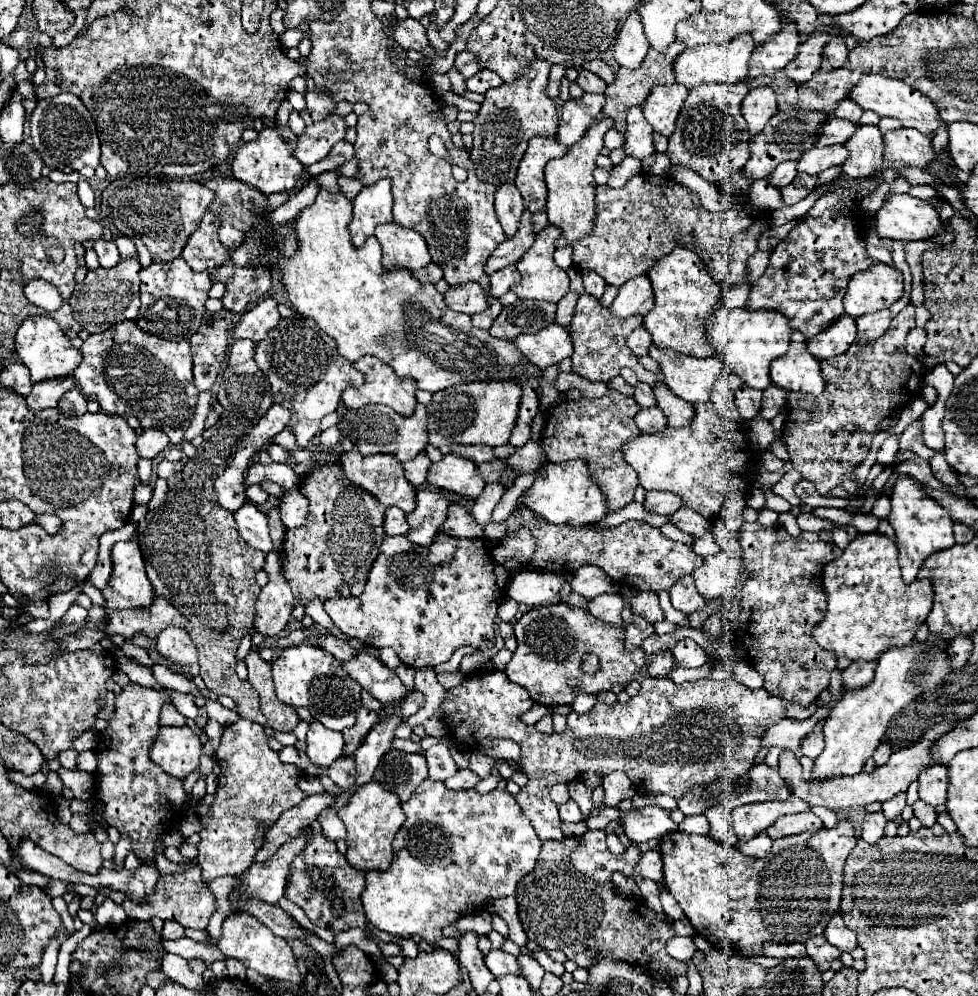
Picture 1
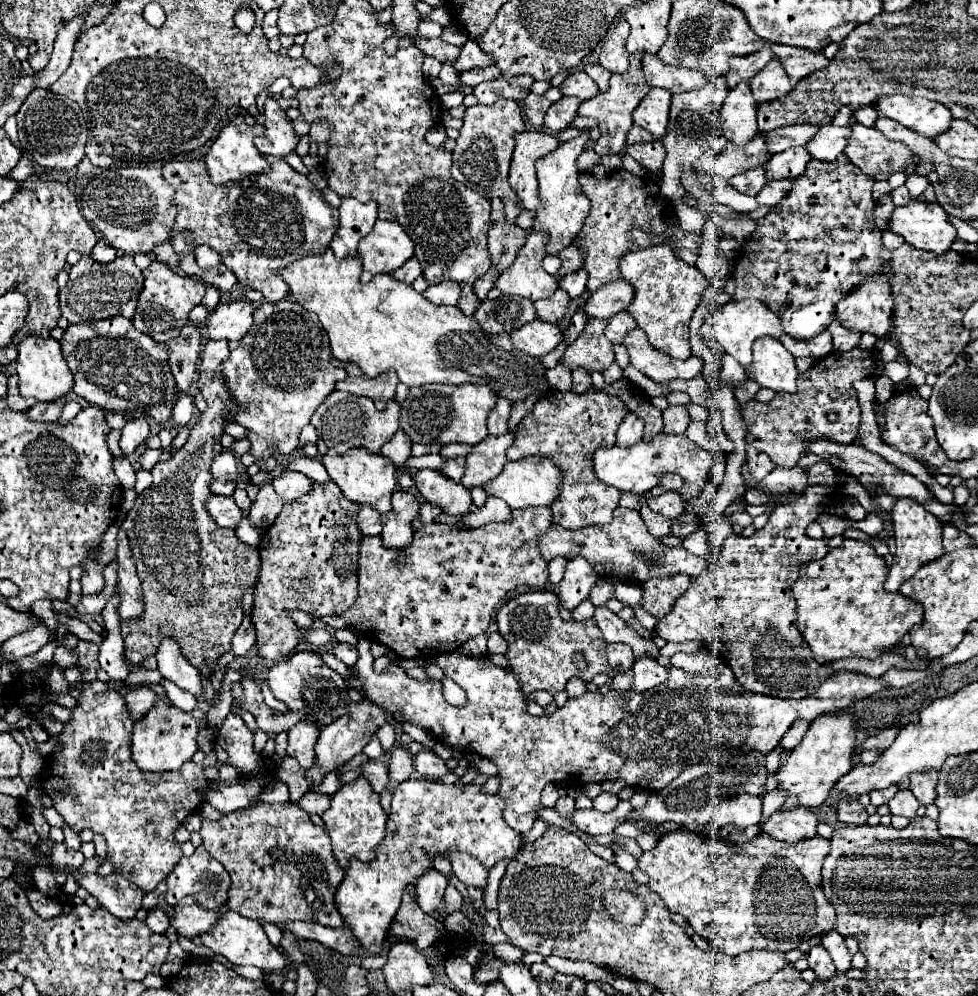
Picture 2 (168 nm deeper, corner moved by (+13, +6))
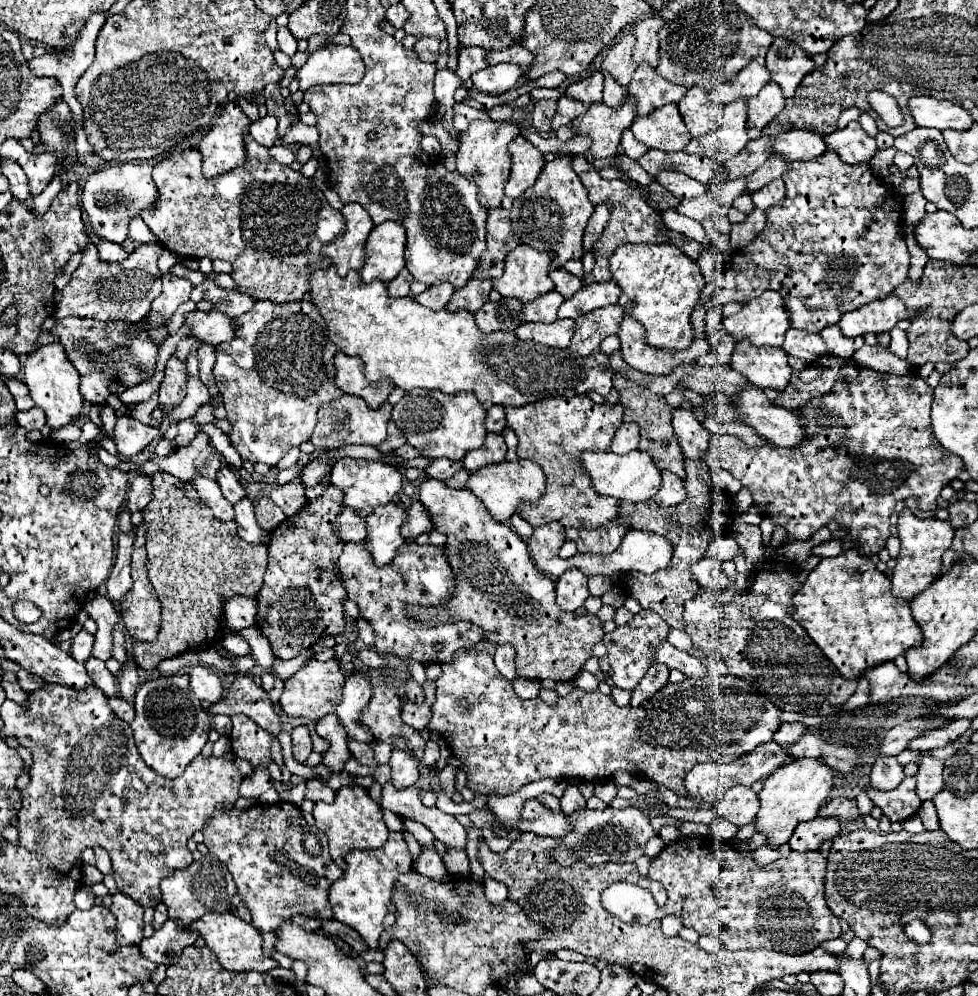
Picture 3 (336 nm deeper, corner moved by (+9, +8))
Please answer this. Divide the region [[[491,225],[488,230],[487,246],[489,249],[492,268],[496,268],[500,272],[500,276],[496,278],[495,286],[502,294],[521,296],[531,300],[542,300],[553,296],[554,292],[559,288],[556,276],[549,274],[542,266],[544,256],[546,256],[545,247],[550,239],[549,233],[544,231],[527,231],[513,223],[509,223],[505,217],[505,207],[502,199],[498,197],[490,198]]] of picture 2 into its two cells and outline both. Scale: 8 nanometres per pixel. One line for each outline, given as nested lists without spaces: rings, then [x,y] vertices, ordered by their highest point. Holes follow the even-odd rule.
[[[491,197],[490,205],[491,225],[486,237],[487,246],[492,268],[501,273],[515,261],[515,257],[525,244],[528,231],[507,221],[502,199]]]
[[[528,231],[525,244],[513,264],[496,278],[495,286],[502,294],[521,296],[534,301],[553,296],[559,288],[558,279],[542,266],[549,239],[547,232]]]

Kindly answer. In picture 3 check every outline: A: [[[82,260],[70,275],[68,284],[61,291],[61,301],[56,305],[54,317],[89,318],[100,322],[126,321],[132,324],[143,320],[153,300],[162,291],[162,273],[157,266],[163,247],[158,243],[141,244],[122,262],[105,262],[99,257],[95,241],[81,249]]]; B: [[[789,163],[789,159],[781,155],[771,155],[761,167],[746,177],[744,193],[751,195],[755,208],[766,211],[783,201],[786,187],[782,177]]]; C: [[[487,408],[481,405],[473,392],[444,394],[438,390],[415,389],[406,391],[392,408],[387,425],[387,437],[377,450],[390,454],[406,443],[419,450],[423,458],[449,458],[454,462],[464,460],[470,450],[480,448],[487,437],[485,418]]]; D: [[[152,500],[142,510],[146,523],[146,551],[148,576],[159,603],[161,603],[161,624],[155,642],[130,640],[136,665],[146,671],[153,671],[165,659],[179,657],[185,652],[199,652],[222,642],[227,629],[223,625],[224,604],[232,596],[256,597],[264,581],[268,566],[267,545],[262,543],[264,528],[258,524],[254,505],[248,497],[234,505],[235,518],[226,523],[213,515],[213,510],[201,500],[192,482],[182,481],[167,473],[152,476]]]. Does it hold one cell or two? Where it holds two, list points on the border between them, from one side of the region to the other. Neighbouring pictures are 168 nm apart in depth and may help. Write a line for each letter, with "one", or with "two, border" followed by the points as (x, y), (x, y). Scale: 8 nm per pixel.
A: one
B: two, border (781, 178), (776, 177), (750, 194)
C: two, border (391, 418), (401, 430), (406, 442)
D: two, border (233, 522), (237, 526), (237, 532), (240, 537), (246, 541), (261, 543)

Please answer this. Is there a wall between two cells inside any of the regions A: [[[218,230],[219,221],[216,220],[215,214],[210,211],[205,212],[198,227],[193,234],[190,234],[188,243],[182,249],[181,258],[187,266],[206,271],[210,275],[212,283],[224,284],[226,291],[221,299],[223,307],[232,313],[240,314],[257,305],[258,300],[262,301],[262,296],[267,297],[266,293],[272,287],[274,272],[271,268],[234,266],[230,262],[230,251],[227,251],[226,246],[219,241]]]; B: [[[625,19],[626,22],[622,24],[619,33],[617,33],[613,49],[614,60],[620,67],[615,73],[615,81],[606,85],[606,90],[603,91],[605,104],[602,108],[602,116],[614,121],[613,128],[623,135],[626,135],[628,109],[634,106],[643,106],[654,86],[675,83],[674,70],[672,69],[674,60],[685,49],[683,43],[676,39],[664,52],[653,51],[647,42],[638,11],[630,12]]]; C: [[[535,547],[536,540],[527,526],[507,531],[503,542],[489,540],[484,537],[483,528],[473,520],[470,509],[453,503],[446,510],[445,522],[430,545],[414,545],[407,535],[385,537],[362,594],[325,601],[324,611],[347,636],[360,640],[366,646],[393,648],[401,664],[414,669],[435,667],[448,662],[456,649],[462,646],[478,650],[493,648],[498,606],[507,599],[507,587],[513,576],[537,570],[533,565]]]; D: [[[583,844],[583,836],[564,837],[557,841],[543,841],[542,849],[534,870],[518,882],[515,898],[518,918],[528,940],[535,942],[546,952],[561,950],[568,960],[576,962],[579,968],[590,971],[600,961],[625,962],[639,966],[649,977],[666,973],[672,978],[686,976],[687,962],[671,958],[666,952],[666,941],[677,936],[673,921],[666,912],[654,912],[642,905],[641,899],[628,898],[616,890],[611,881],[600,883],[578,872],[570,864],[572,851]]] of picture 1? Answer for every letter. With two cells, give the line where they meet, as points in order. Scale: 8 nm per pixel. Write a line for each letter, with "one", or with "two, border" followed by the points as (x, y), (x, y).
A: one
B: two, border (649, 48), (640, 65), (636, 68), (620, 67)
C: two, border (438, 531), (453, 537), (484, 537)
D: one

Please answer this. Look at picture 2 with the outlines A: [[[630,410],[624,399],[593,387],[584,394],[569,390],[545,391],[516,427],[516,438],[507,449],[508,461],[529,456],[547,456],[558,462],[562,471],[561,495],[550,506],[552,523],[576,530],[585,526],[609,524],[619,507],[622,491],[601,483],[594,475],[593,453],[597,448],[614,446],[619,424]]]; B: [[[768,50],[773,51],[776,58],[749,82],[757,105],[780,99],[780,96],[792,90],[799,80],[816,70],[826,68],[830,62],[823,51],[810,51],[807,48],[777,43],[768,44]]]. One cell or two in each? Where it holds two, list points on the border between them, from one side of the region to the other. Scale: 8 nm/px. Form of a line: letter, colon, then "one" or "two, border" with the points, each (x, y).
A: one
B: two, border (776, 56), (784, 71), (793, 85)

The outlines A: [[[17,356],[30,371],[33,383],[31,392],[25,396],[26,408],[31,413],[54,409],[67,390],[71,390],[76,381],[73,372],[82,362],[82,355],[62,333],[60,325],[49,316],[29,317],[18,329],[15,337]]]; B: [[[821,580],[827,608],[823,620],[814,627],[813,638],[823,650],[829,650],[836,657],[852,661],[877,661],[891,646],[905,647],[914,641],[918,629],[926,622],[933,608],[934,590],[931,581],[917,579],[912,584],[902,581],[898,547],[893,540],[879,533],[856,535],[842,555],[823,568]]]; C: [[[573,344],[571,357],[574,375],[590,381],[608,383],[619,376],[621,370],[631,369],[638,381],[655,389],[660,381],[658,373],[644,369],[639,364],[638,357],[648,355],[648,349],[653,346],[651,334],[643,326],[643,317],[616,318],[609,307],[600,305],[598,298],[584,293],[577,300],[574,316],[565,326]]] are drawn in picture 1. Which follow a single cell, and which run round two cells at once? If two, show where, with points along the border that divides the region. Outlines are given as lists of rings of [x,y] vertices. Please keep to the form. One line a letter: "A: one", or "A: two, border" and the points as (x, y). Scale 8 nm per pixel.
A: two, border (72, 376), (56, 380), (35, 381), (33, 383)
B: one
C: two, border (642, 325), (640, 324), (636, 327), (625, 338), (627, 347), (638, 356)

